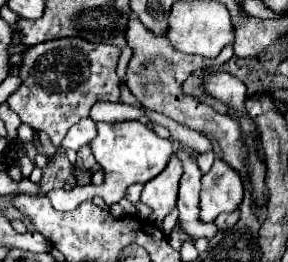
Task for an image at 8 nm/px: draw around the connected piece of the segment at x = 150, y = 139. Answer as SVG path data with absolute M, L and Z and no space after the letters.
M132 120L132 122L98 122L98 136L90 142L92 154L96 162L104 168L104 182L100 186L84 186L84 188L72 188L72 190L52 190L46 196L50 198L52 206L56 210L74 210L84 200L92 200L94 196L100 196L108 206L120 202L124 198L124 192L130 184L146 184L154 176L158 176L160 170L166 168L170 154L172 154L172 142L162 140L150 130L146 124Z

